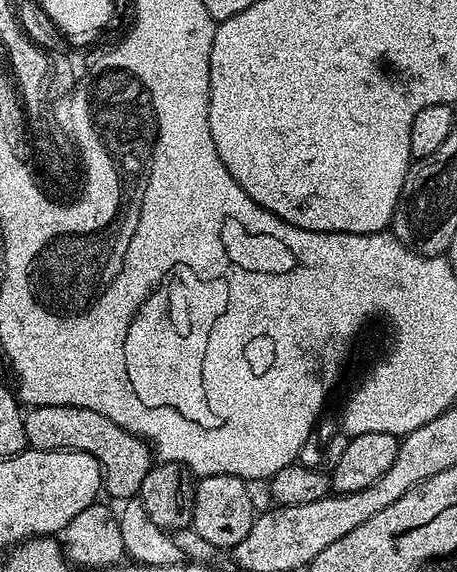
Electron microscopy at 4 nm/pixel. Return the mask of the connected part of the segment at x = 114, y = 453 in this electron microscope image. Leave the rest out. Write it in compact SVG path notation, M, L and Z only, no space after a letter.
M40 406L30 408L24 416L28 433L28 444L41 452L62 448L66 452L87 452L100 462L102 482L105 495L115 496L118 502L125 502L138 496L140 486L152 466L152 449L141 436L134 436L128 430L116 426L112 418L104 418L104 414L96 414L96 410L84 410L80 406Z

